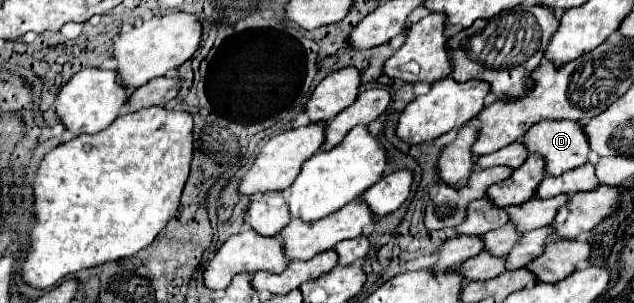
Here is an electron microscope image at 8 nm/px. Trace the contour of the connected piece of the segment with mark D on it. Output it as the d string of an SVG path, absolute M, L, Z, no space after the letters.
M541 120L523 136L523 144L545 156L547 174L553 176L585 164L591 150L583 124L573 120Z

